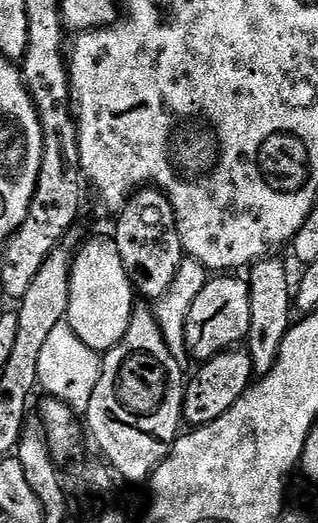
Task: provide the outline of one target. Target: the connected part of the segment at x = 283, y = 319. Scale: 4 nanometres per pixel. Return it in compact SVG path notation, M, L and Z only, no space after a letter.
M265 258L256 261L247 273L249 276L246 276L250 294L250 330L246 337L246 351L252 360L252 371L257 377L270 374L278 358L282 338L286 338L294 323L294 292L290 284L288 288L288 272L284 269L283 262L276 259Z

